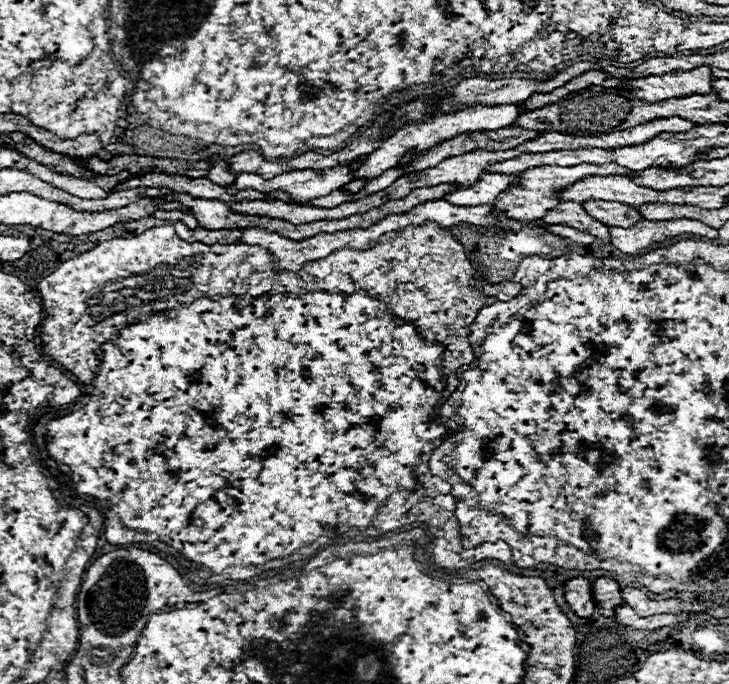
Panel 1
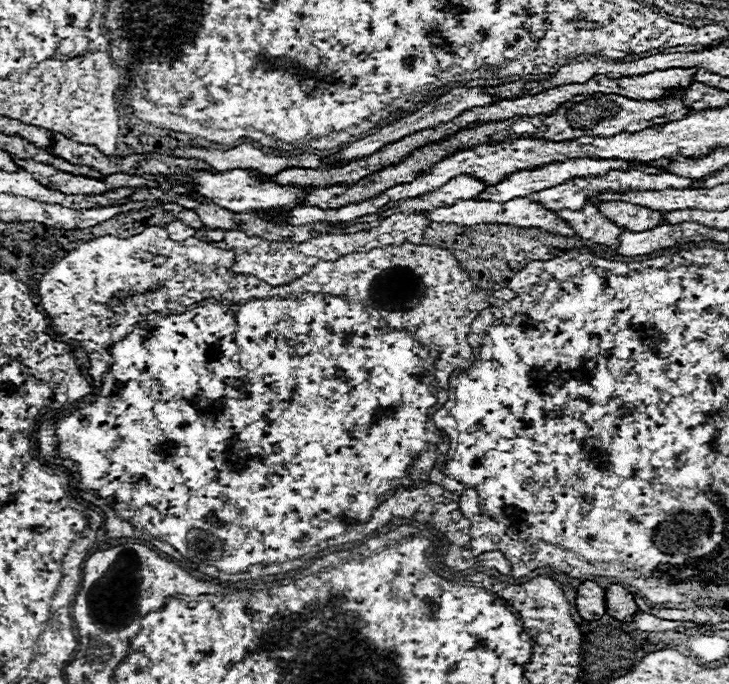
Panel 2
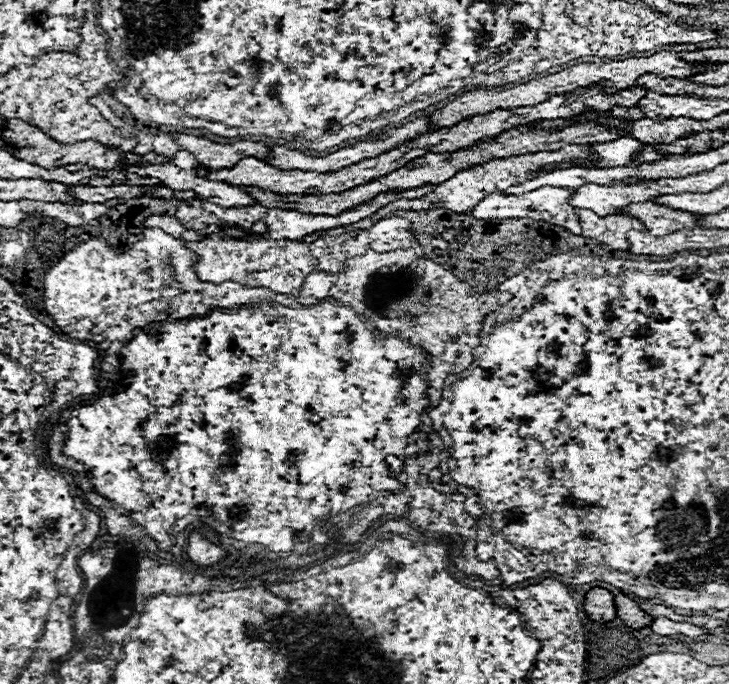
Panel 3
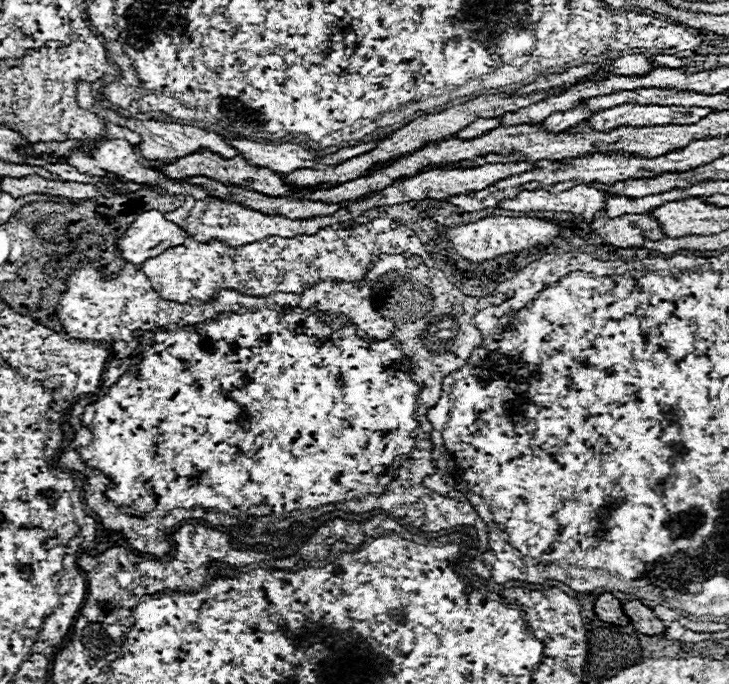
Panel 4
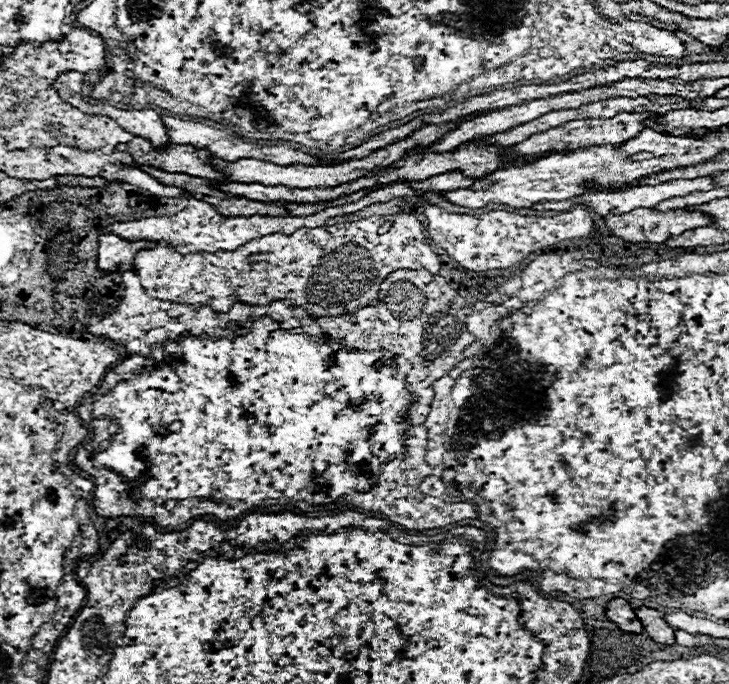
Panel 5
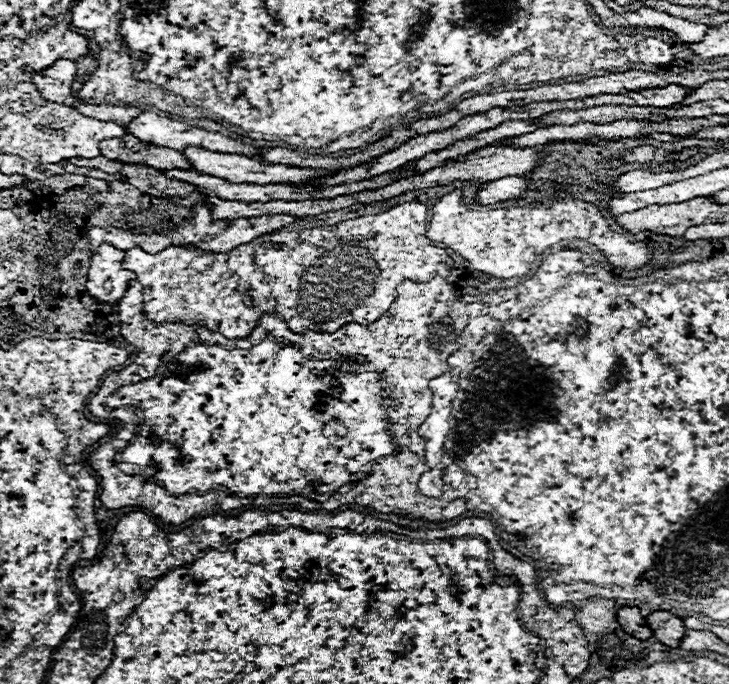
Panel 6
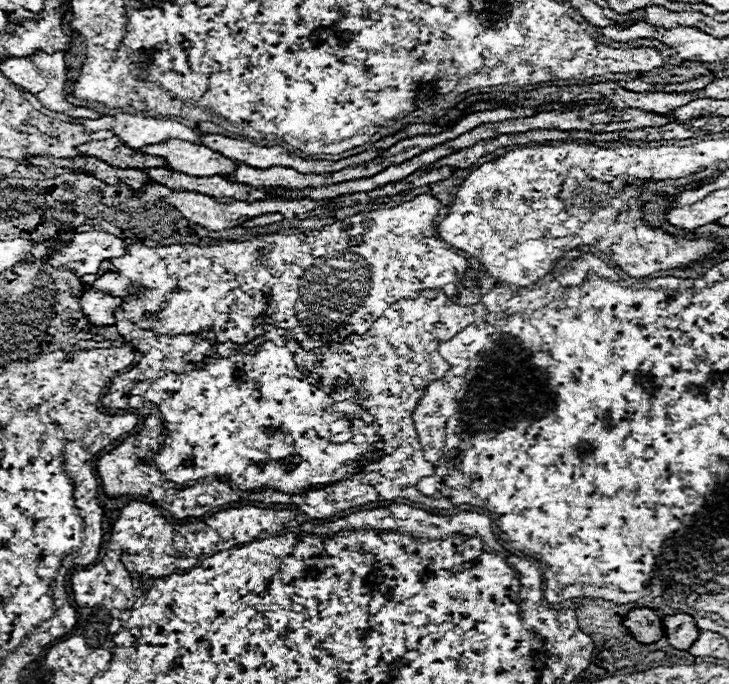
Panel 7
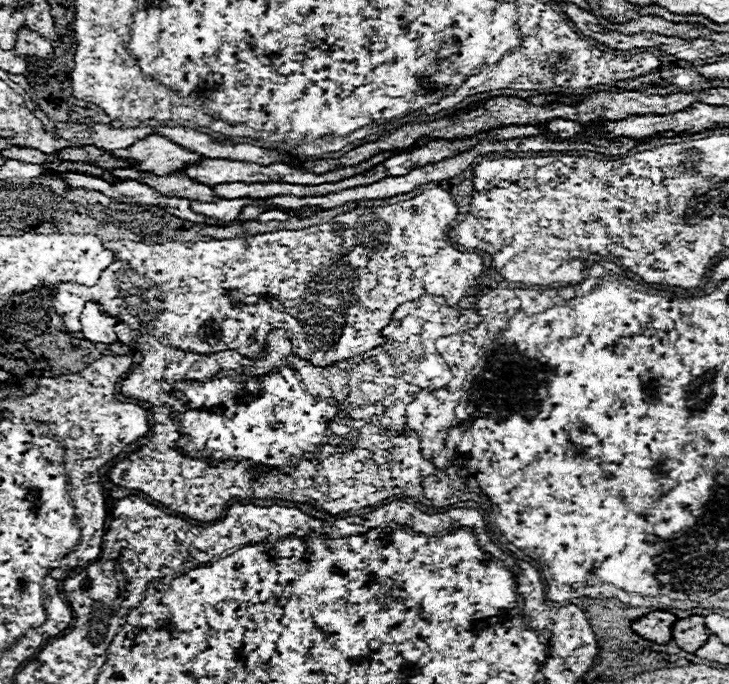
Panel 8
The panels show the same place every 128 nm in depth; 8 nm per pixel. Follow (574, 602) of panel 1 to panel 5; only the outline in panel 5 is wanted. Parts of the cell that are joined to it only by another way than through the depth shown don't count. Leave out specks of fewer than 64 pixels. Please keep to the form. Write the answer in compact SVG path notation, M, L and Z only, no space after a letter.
M616 598L612 600L608 606L606 606L606 616L620 626L620 630L624 632L634 632L634 634L642 634L644 628L636 616L636 612L632 610L630 602L622 600L622 598Z

